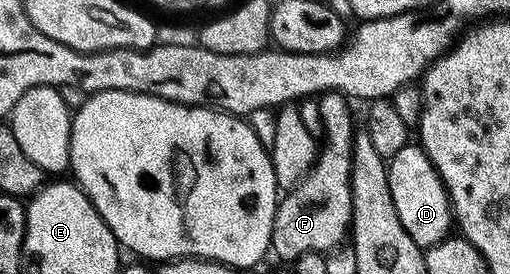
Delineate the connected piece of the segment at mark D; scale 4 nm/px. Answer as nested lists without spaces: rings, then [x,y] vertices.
[[[409,143],[401,147],[401,151],[397,151],[397,155],[387,161],[387,178],[389,195],[393,195],[393,207],[397,207],[397,219],[401,219],[401,227],[409,231],[413,243],[426,251],[437,243],[446,241],[453,229],[451,201],[447,197],[443,180],[435,170],[435,164],[429,159],[423,146]]]

